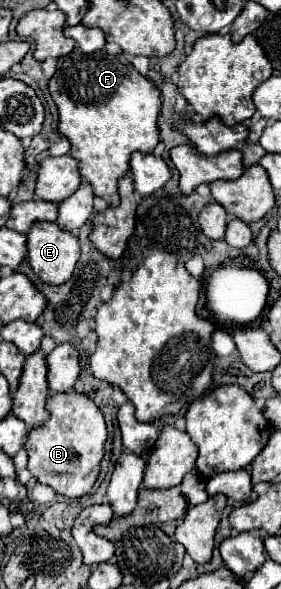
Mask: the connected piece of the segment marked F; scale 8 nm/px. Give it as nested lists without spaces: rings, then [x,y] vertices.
[[[74,49],[72,53],[58,59],[56,73],[48,81],[48,89],[60,113],[58,131],[68,137],[72,145],[70,155],[78,161],[80,175],[92,185],[98,197],[106,199],[108,205],[118,205],[120,197],[116,185],[118,179],[128,171],[130,153],[150,153],[160,141],[156,125],[156,119],[160,115],[160,91],[146,77],[142,77],[122,55],[108,55],[102,51],[86,55],[80,49]]]

